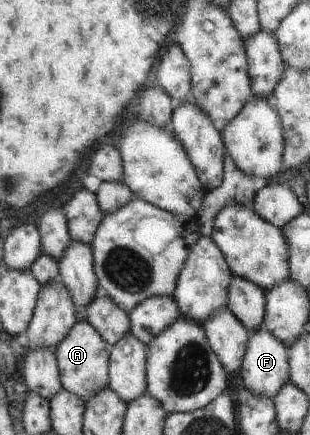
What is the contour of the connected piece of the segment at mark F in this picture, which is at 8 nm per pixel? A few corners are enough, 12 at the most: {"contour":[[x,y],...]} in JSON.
{"contour":[[264,327],[251,333],[244,388],[273,400],[289,383],[287,348]]}

